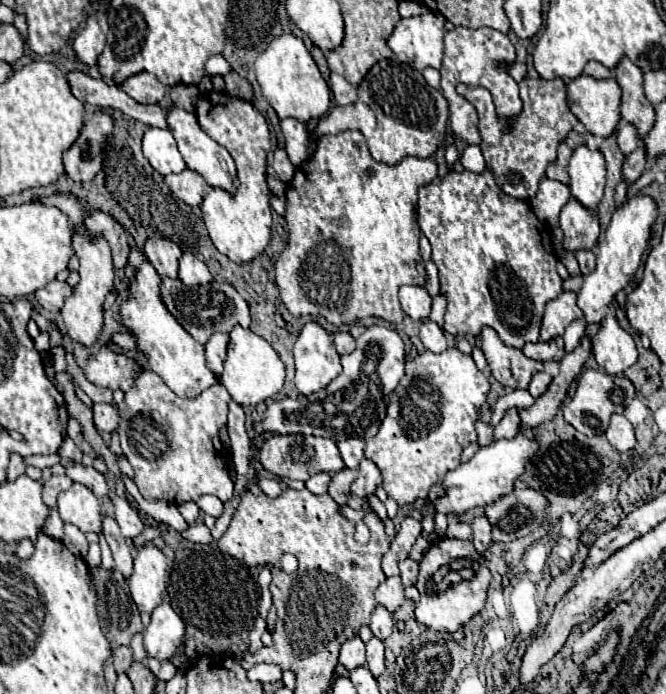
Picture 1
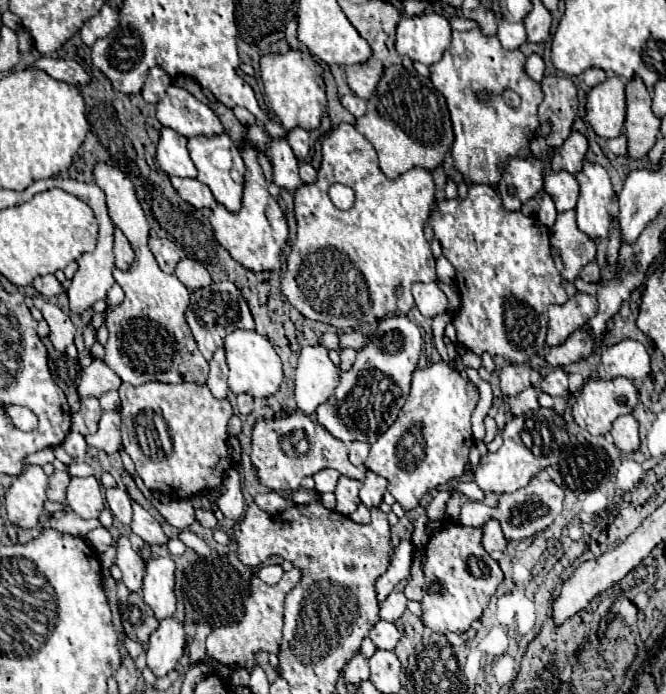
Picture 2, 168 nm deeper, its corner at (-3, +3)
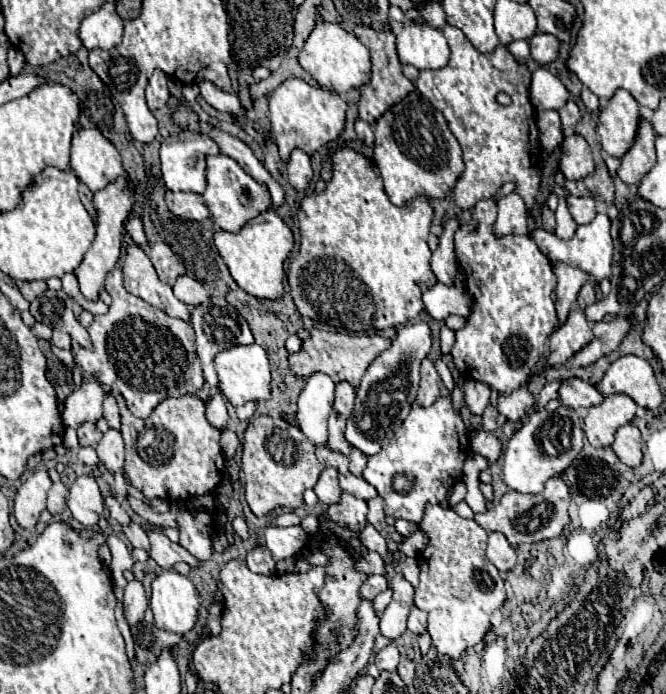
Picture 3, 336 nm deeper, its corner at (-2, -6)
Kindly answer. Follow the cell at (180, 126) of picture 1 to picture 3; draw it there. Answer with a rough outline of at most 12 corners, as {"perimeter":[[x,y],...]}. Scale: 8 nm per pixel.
{"perimeter":[[206,160],[202,196],[214,224],[238,232],[268,210],[260,188],[236,160]]}

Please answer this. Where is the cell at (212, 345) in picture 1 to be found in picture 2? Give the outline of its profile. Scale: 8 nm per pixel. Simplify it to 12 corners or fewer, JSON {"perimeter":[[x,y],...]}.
{"perimeter":[[217,349],[209,361],[207,387],[213,397],[227,397],[225,351]]}

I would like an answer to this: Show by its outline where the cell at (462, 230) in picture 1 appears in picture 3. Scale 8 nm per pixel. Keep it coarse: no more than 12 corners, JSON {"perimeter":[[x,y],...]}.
{"perimeter":[[480,200],[454,234],[474,306],[462,376],[498,392],[530,378],[558,326],[552,262],[496,236]]}

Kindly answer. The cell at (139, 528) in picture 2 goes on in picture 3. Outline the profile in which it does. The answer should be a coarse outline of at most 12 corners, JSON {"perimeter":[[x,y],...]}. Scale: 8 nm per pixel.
{"perimeter":[[150,530],[150,558],[168,570],[176,562],[198,560],[166,534]]}

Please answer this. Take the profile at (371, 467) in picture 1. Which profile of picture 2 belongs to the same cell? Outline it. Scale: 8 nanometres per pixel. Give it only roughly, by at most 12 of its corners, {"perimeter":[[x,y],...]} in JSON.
{"perimeter":[[367,471],[361,499],[377,507],[387,491],[387,479]]}

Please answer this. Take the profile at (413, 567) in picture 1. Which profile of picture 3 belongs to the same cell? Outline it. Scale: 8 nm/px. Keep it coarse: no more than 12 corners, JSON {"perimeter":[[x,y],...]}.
{"perimeter":[[412,608],[408,630],[420,634],[426,630],[426,612]]}

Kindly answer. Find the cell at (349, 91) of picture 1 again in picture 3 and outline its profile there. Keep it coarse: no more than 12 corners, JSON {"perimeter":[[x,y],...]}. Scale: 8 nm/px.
{"perimeter":[[356,120],[354,128],[358,140],[368,146],[374,144],[374,134],[370,124],[364,120]]}

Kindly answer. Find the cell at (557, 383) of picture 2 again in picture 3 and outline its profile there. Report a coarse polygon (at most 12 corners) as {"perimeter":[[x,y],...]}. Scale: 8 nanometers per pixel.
{"perimeter":[[580,378],[562,380],[558,400],[572,410],[602,402]]}

